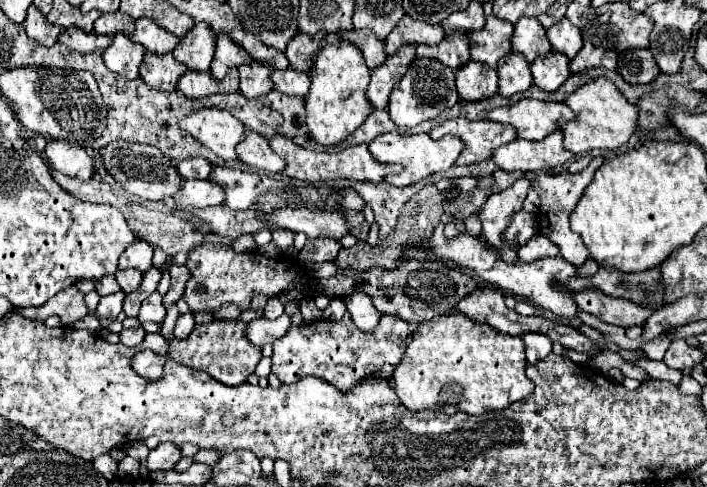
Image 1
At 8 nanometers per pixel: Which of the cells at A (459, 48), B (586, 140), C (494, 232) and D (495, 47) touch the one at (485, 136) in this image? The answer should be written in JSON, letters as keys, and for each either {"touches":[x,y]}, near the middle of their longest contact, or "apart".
{"A":"apart","B":"apart","C":"apart","D":"apart"}

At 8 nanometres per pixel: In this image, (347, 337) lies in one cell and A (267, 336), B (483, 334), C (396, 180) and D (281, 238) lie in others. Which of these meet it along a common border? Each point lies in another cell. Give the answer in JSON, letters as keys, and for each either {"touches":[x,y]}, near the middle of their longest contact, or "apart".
{"A":{"touches":[282,335]},"B":{"touches":[401,357]},"C":"apart","D":"apart"}

